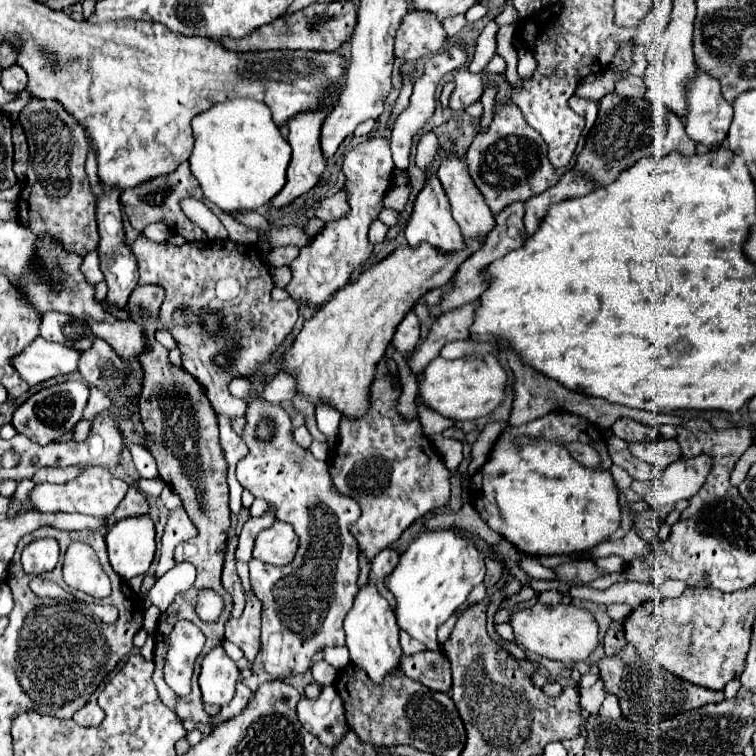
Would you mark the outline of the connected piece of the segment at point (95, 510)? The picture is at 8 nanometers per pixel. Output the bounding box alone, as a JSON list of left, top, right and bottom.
[31,468,127,518]

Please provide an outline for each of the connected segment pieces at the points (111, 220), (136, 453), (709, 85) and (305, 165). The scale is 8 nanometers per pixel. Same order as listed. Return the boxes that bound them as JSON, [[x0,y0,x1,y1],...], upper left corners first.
[[97,188,139,308],[129,446,159,478],[685,70,733,148],[271,108,329,208]]

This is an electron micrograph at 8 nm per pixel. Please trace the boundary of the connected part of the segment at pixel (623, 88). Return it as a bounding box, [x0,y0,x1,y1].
[617,76,645,98]

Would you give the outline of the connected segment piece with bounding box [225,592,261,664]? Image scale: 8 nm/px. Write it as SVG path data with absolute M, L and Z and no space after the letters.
M247 592L247 606L241 618L231 618L225 624L225 640L237 643L245 652L245 658L253 664L261 648L261 600Z

